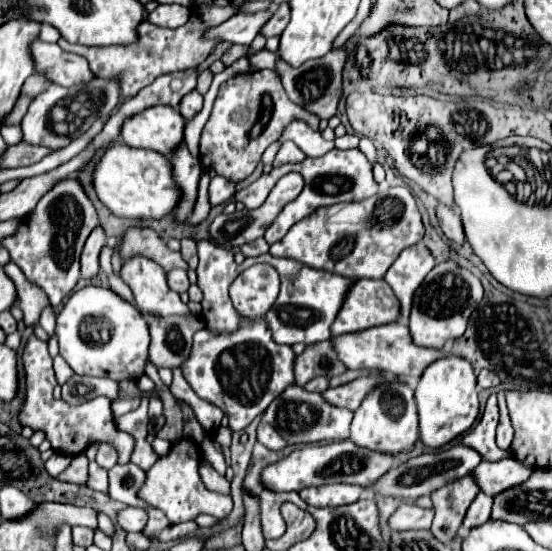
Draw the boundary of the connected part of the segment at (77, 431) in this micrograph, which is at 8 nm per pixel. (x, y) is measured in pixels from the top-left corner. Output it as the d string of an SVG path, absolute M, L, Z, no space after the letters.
M31 336L23 350L23 366L27 374L27 396L25 396L25 404L21 406L21 414L19 414L19 420L23 426L31 426L33 430L45 430L55 452L79 454L91 442L101 440L101 442L111 442L117 448L119 464L129 462L133 448L135 448L135 438L127 432L117 430L113 422L111 400L107 396L97 396L81 406L69 406L63 400L55 400L53 396L55 374L51 366L51 356L47 352L47 344L41 342L37 336Z

